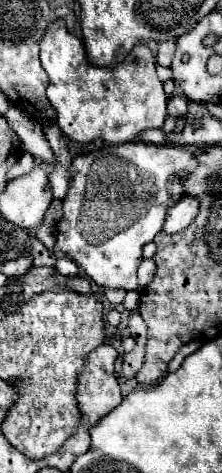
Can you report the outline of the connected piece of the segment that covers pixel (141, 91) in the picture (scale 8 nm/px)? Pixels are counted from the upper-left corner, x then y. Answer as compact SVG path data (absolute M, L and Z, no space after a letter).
M53 21L41 39L39 57L51 79L47 99L57 111L61 131L71 141L91 143L101 137L105 143L119 145L133 141L145 129L163 127L167 95L155 73L155 57L147 45L135 45L115 69L95 67L87 61L81 39L71 35L63 21Z

